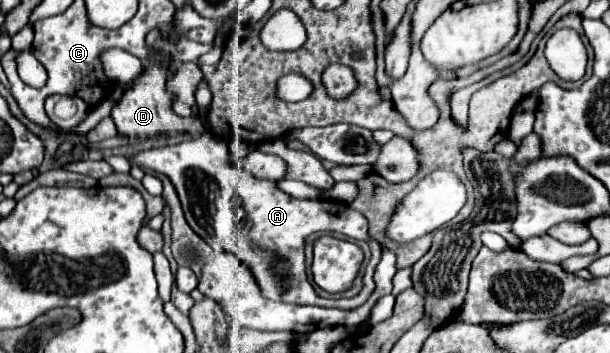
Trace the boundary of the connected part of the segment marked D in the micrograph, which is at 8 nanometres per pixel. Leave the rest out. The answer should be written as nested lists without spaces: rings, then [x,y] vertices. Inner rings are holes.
[[[144,64],[146,72],[134,82],[132,90],[128,90],[122,100],[112,110],[112,120],[118,128],[118,134],[128,138],[156,138],[170,134],[206,134],[210,128],[202,118],[180,118],[170,110],[172,94],[166,90],[166,80],[174,68],[166,68],[162,64]]]

